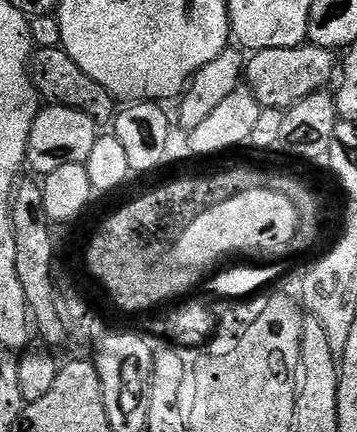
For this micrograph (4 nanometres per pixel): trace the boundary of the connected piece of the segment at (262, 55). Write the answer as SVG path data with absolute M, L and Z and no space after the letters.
M311 44L294 48L257 50L246 62L246 86L261 107L287 111L306 96L321 91L332 74L333 51Z

